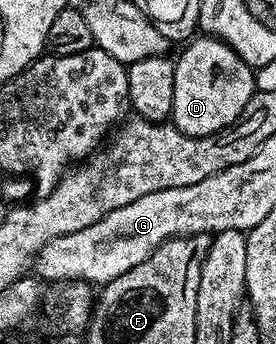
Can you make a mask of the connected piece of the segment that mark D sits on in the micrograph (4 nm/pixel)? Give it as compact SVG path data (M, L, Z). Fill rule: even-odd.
M196 37L185 47L188 48L174 59L174 105L170 122L190 137L213 135L218 129L230 126L257 91L254 69L220 39Z

